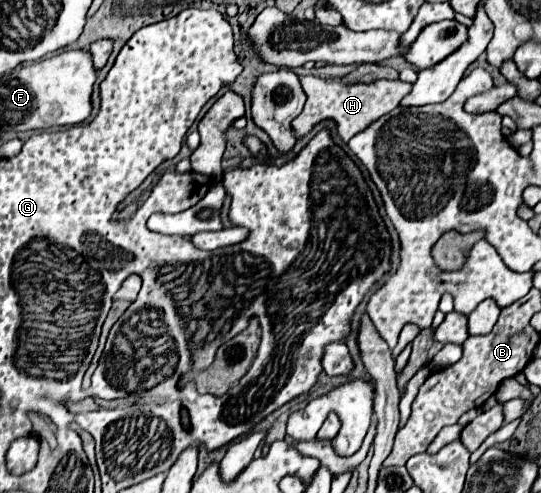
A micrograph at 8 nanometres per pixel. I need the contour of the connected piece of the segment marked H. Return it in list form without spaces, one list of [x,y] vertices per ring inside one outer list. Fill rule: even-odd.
[[[307,75],[307,77],[301,77],[301,85],[307,93],[307,103],[305,103],[303,113],[299,117],[295,117],[295,121],[293,121],[295,137],[297,139],[303,137],[321,119],[333,119],[337,123],[339,135],[345,143],[355,133],[363,131],[371,121],[375,121],[381,115],[395,109],[401,103],[401,99],[411,91],[411,83],[405,83],[405,81],[399,81],[399,79],[379,79],[379,81],[373,81],[373,83],[343,85],[341,81],[325,81],[325,79]]]

